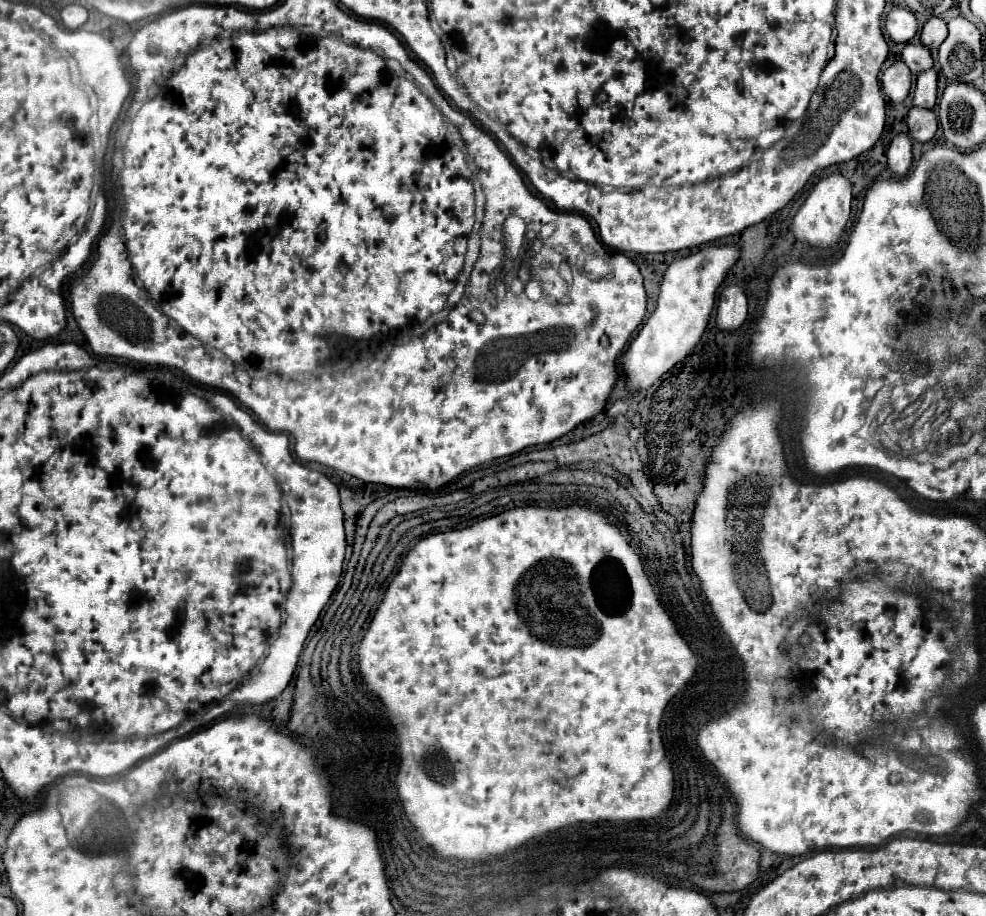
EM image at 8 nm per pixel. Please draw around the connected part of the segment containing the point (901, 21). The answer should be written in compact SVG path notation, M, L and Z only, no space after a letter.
M896 7L886 15L886 33L890 35L892 41L896 43L908 43L916 31L918 31L918 23L916 17L910 9L904 7Z

